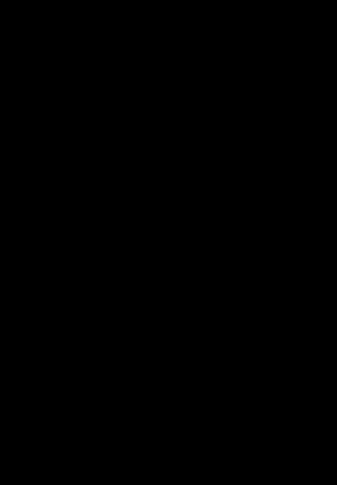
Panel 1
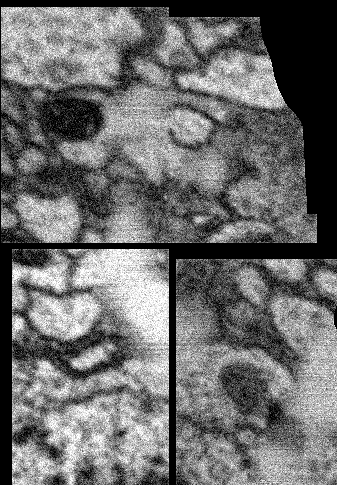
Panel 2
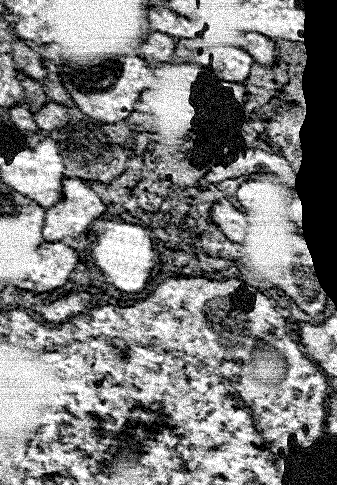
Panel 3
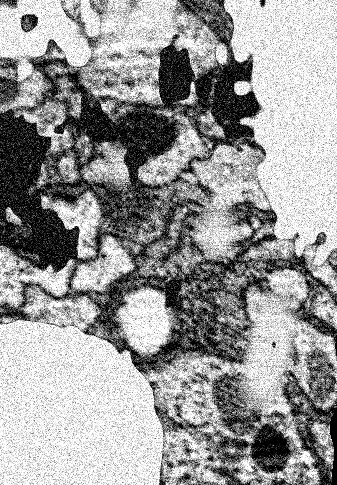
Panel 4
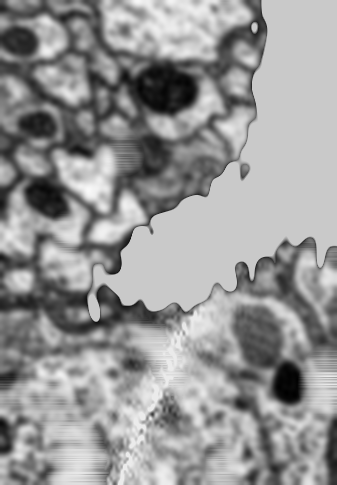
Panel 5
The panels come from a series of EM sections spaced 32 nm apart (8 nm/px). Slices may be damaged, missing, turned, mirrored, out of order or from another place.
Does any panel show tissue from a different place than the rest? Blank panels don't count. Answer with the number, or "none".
none

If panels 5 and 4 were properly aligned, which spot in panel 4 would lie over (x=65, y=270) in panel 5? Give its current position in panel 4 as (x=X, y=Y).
(x=54, y=319)

